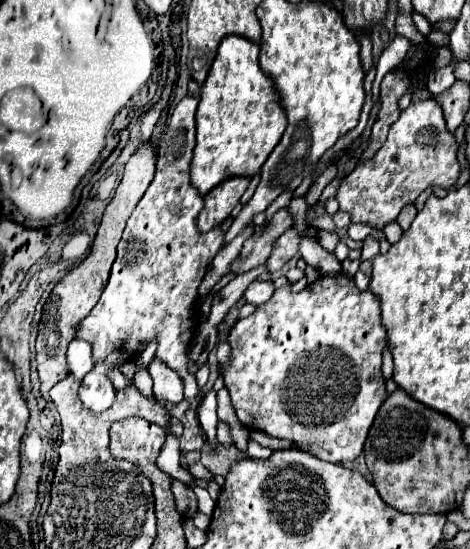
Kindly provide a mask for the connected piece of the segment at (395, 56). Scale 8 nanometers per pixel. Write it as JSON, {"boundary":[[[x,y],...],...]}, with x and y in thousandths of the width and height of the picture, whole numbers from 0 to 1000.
{"boundary":[[[843,67],[843,71],[817,89],[809,111],[800,115],[800,126],[804,126],[804,129],[800,129],[800,144],[796,144],[796,155],[791,155],[791,184],[796,184],[796,188],[804,188],[804,180],[809,180],[813,140],[817,140],[830,126],[838,126],[843,118],[851,118],[851,111],[864,104],[868,89],[872,89],[872,75],[860,71],[860,67]]]}

